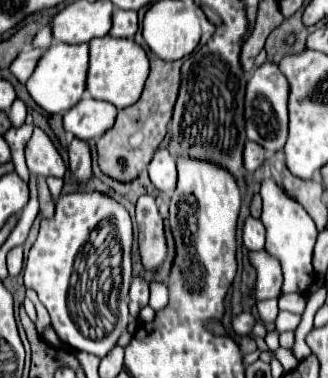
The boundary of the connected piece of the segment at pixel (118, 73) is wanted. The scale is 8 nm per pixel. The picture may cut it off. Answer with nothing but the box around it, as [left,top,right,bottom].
[87,35,149,109]

